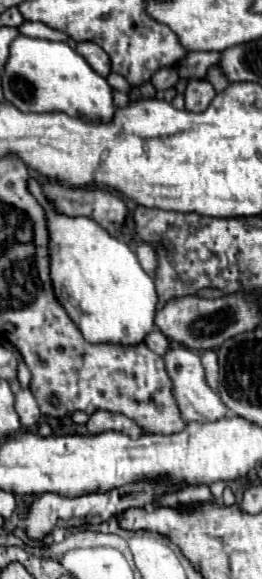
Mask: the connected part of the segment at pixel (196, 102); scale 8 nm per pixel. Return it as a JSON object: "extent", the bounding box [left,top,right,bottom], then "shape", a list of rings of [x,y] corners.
{"extent":[186,80,216,112],"shape":[[[190,80],[186,88],[186,110],[204,112],[210,106],[210,100],[216,96],[214,88],[206,80]]]}

